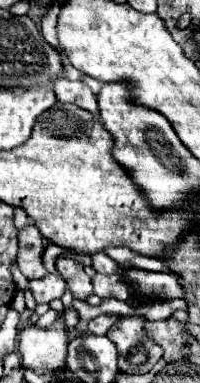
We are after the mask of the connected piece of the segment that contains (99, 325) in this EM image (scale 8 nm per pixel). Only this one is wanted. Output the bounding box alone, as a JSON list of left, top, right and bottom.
[89,315,119,333]

